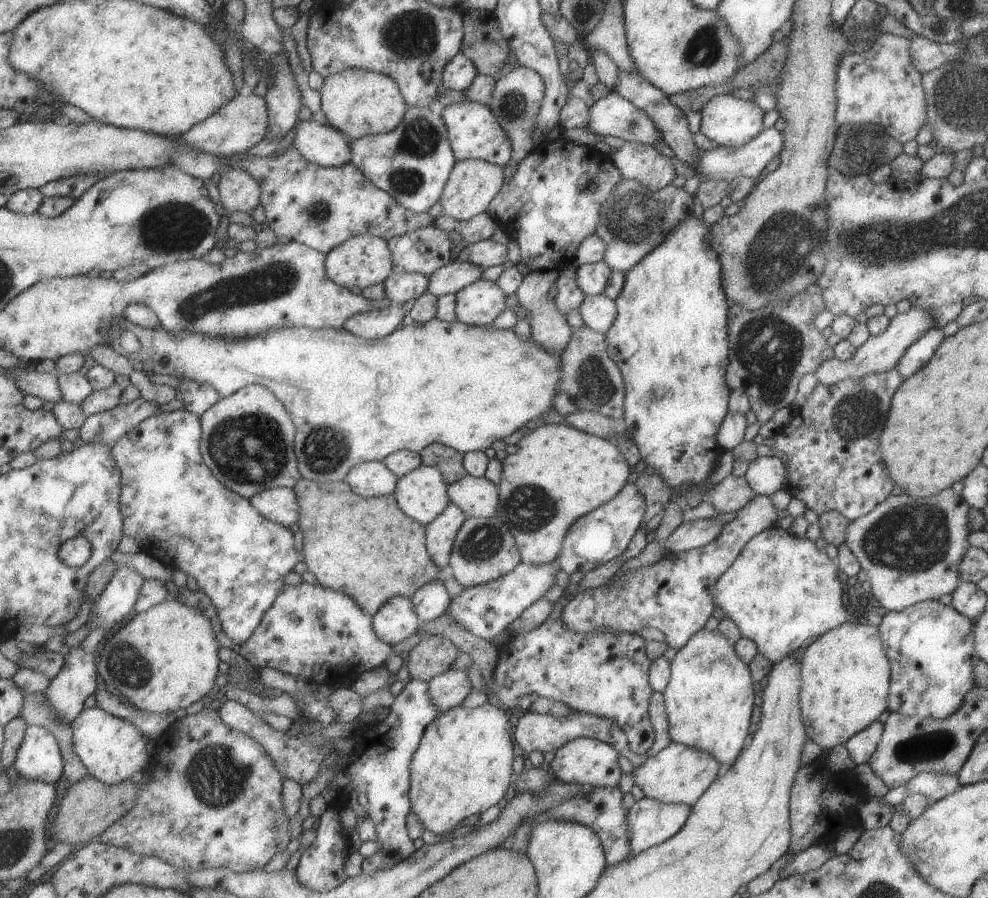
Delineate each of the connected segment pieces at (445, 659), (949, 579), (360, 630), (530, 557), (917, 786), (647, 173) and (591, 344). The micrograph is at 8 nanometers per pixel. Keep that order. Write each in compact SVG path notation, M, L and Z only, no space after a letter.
M428 635L407 655L406 664L412 679L430 682L452 670L460 655L460 649L449 638Z
M947 488L935 496L917 499L909 498L903 492L900 496L890 494L865 516L851 521L847 526L843 543L851 550L851 554L859 562L860 569L867 575L871 585L869 596L873 597L887 611L899 612L899 610L921 601L937 601L937 598L943 594L951 594L957 588L957 584L961 582L957 564L959 564L963 552L969 548L969 544L967 544L967 534L969 534L967 510L969 510L969 506L951 488Z
M302 582L297 586L285 585L273 607L264 614L264 620L259 624L256 632L245 644L237 644L231 637L221 636L221 647L225 647L241 655L252 666L273 668L282 673L304 679L316 685L330 685L333 687L350 686L355 677L363 672L374 670L385 665L395 654L393 644L381 640L373 626L374 616L368 614L347 594L335 592L318 584Z
M565 422L535 428L524 434L517 446L519 450L515 454L500 456L502 474L498 484L501 498L498 516L513 532L523 564L551 564L558 561L569 528L597 506L612 500L624 488L623 484L629 476L629 464L609 441L573 428Z
M944 773L915 774L905 782L906 794L925 796L931 803L952 794L959 786L955 775Z
M625 141L625 144L611 155L611 158L622 178L637 180L639 184L645 184L651 193L665 188L676 177L672 158L659 154L649 145Z
M589 326L575 328L571 344L561 356L561 386L555 396L555 410L561 415L593 412L611 420L623 417L624 383L613 359L607 356L604 334Z

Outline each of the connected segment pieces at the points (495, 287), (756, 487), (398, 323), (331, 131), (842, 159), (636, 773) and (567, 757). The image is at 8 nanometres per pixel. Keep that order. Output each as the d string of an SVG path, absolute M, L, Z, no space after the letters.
M479 280L456 294L456 315L467 326L485 326L507 309L507 294L497 282Z
M777 454L774 457L756 457L749 462L744 478L755 495L770 496L773 492L778 492L786 487L786 464L783 458Z
M393 303L389 308L351 316L344 329L365 339L381 340L396 332L409 321L407 310L402 304Z
M301 120L294 127L292 144L313 164L333 167L352 163L351 144L331 125Z
M844 123L836 128L835 141L827 158L827 166L841 172L843 176L869 176L869 172L873 172L879 166L889 165L899 154L902 154L902 145L888 136L885 128L872 123Z
M671 741L657 754L645 758L643 764L639 764L632 772L632 778L633 784L641 788L645 797L661 803L685 804L691 807L721 772L722 768L711 754Z
M588 737L575 738L556 751L550 763L554 774L563 782L577 785L588 785L592 788L617 787L619 766L617 752L609 744Z

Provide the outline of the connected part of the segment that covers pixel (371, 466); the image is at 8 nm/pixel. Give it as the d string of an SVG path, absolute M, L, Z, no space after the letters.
M383 461L365 462L349 472L347 483L364 498L377 498L396 492L400 478Z

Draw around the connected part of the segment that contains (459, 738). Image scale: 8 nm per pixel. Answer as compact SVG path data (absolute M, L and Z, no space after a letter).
M495 701L475 709L463 705L440 714L427 728L419 750L411 766L410 800L412 812L425 829L435 835L445 835L457 826L478 818L485 810L503 804L507 790L515 782L515 739L514 728L509 724L509 711Z

